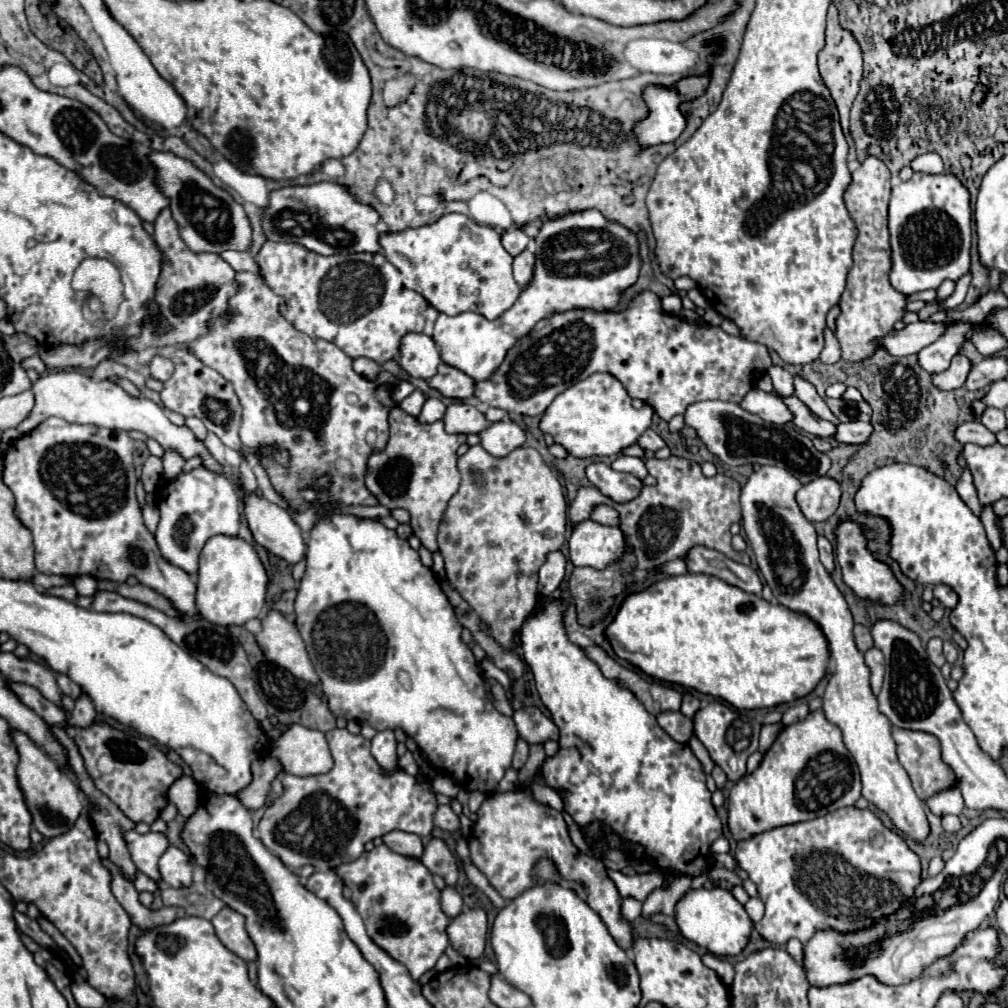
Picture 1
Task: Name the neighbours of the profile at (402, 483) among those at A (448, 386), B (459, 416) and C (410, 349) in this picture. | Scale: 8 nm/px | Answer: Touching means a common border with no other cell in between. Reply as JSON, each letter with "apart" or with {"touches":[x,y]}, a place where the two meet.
{"A":"apart","B":{"touches":[451,433]},"C":"apart"}

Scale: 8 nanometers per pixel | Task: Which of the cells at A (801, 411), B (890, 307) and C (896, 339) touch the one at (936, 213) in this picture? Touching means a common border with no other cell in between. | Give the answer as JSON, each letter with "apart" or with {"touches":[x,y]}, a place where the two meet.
{"A":"apart","B":{"touches":[890,247]},"C":"apart"}

